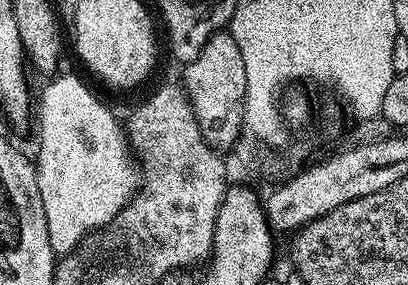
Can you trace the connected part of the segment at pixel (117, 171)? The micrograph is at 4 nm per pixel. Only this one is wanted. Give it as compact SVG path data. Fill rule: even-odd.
M64 72L46 82L41 90L41 147L35 169L51 248L54 255L64 256L86 241L85 234L100 231L113 221L140 190L143 170L129 145L122 119L120 122L93 95L87 83Z

